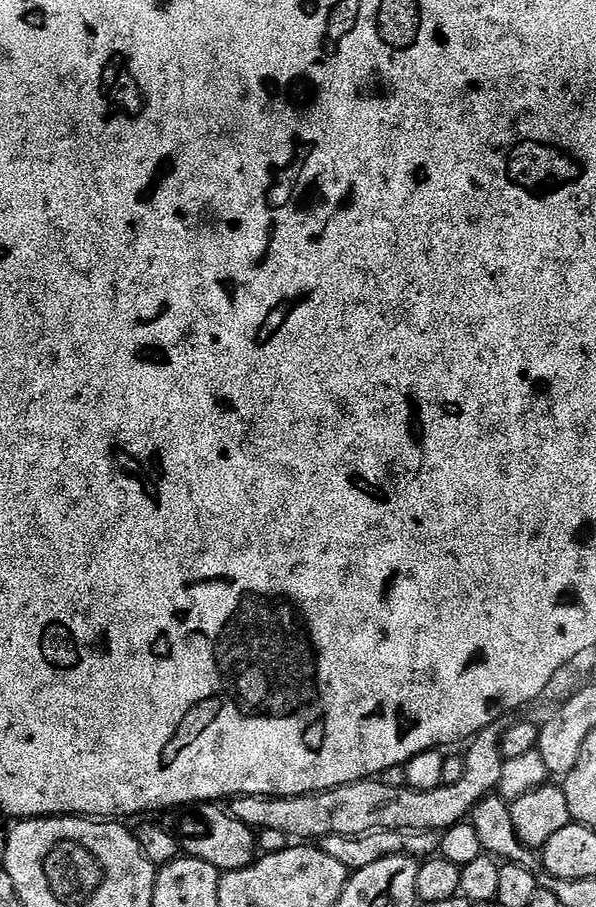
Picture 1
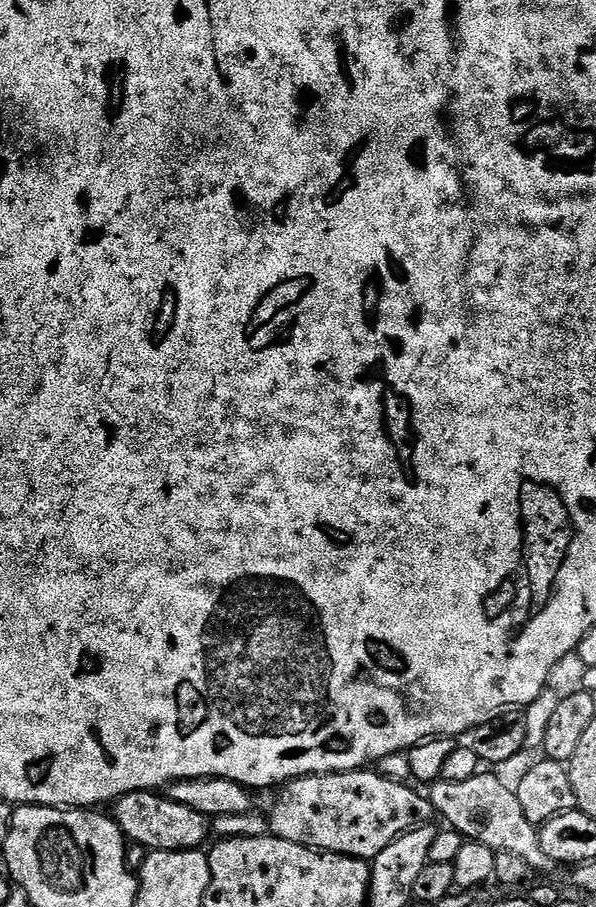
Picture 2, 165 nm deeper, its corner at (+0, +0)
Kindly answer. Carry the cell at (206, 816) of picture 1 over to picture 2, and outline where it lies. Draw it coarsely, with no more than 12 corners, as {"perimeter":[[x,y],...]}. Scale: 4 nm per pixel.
{"perimeter":[[155,791],[115,801],[125,837],[153,852],[203,849],[209,817]]}

